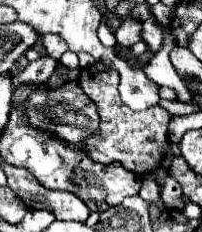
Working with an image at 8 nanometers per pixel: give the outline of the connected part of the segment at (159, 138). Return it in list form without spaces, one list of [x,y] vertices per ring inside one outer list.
[[[95,63],[91,67],[81,69],[77,83],[83,89],[83,93],[97,105],[101,125],[95,131],[95,135],[89,135],[83,143],[75,143],[71,147],[85,151],[93,161],[103,165],[119,161],[127,171],[135,173],[137,177],[153,173],[163,163],[163,149],[169,145],[167,141],[169,113],[163,107],[131,111],[127,105],[123,105],[117,89],[119,73],[113,67],[107,67],[105,63]]]

